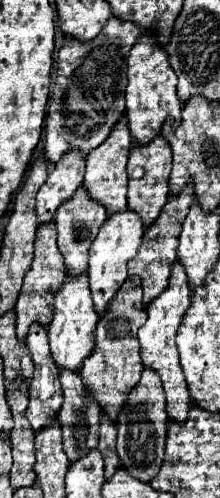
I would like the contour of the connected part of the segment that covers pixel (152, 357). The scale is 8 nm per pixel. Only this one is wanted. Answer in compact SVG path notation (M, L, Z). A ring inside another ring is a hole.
M176 260L170 270L168 288L148 304L148 320L138 330L142 364L154 368L160 374L160 380L162 380L164 392L166 392L168 418L176 420L176 422L184 422L188 418L188 406L190 406L190 394L188 394L182 366L178 362L178 350L176 350L176 342L174 342L180 320L182 320L186 308L190 306L190 292L192 292L192 288L188 286L188 276L184 274L184 266L180 266L180 260Z

